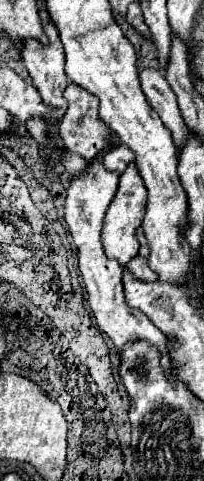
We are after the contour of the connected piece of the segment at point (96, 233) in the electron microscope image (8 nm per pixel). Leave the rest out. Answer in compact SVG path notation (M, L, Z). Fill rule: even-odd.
M98 156L96 160L90 162L88 170L70 182L70 188L66 192L66 224L70 228L70 236L74 240L74 246L78 248L78 270L80 276L84 280L86 292L88 292L88 306L94 312L96 324L98 328L108 334L108 338L114 342L116 350L120 352L128 342L136 342L136 340L144 340L152 346L156 346L160 350L160 364L162 370L172 378L172 382L176 384L176 378L170 374L170 358L166 354L166 336L162 334L162 330L158 330L148 316L144 316L144 312L130 308L124 300L124 288L122 288L122 266L118 264L118 260L110 260L106 258L104 246L102 246L102 226L104 226L104 216L106 210L116 194L118 188L118 176L116 172L110 172L102 166L102 158Z

